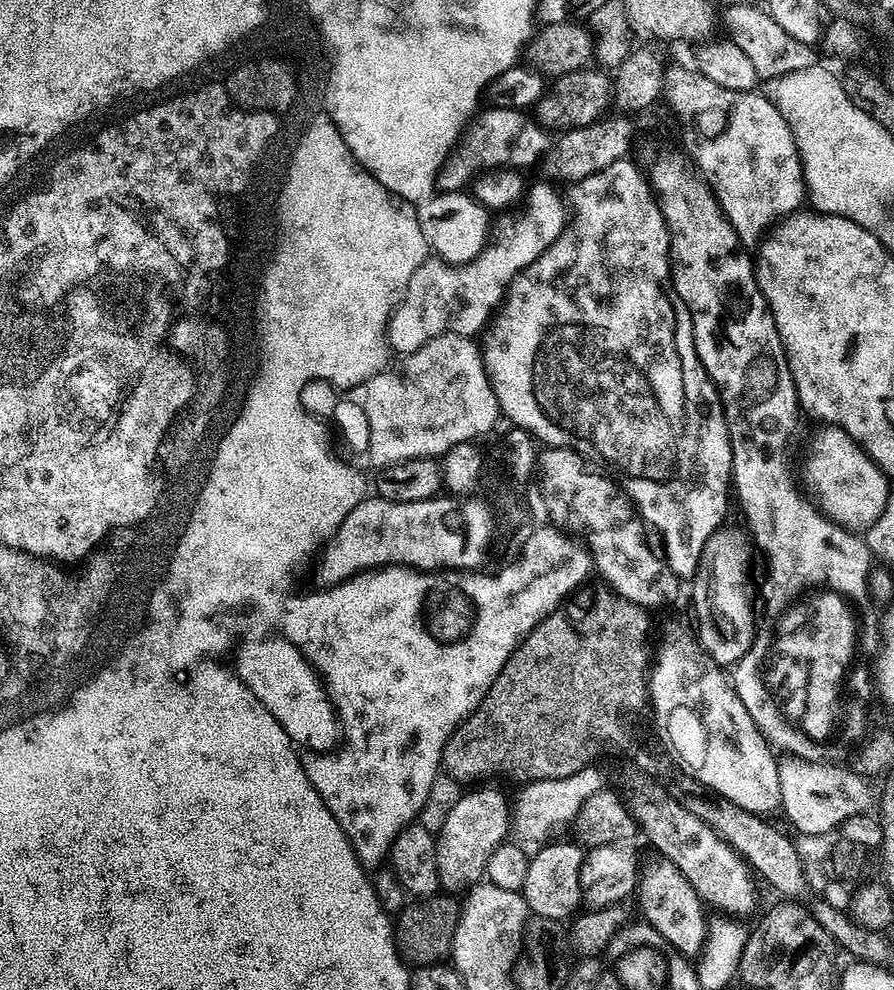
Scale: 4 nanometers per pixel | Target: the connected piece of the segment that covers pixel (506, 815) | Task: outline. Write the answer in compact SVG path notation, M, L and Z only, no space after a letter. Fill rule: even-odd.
M488 786L473 787L476 788L473 792L465 791L453 802L436 836L438 878L445 893L464 894L473 884L481 883L485 879L490 856L509 839L513 805L509 797L507 800L498 789L484 787Z

